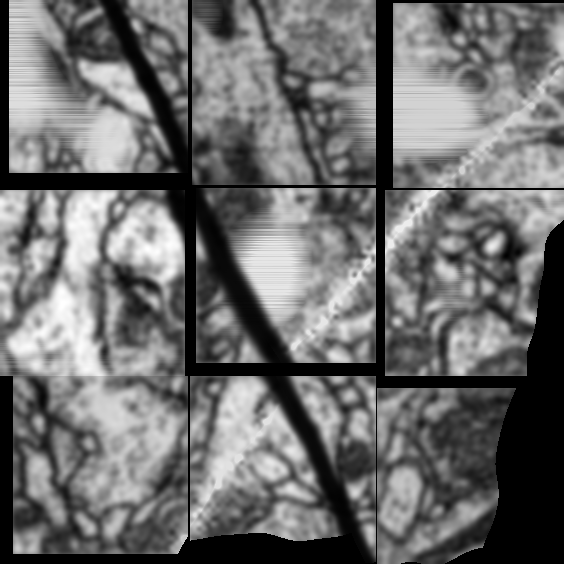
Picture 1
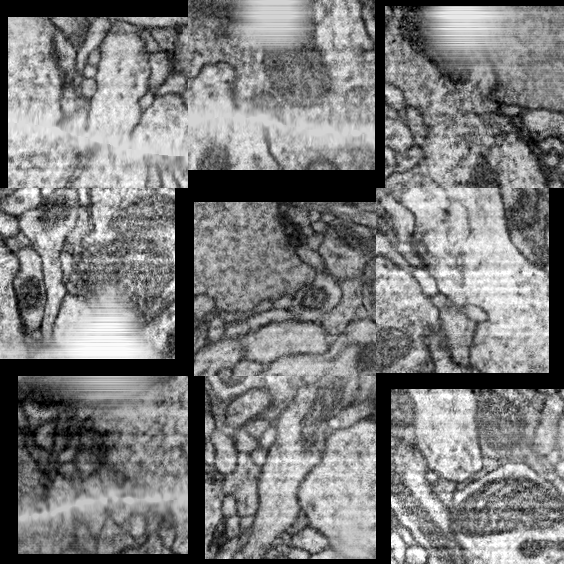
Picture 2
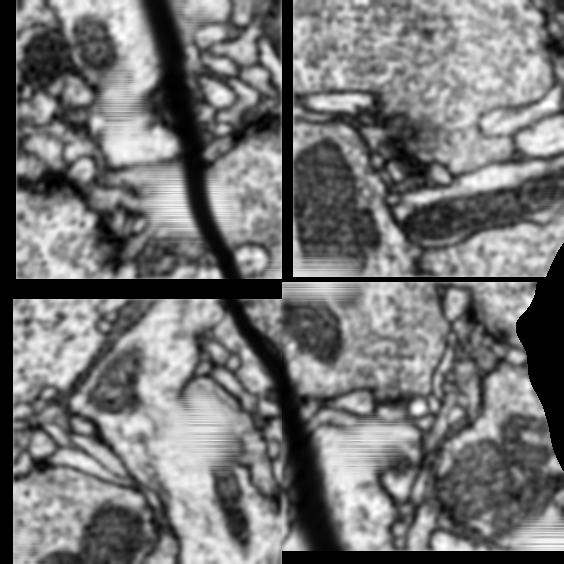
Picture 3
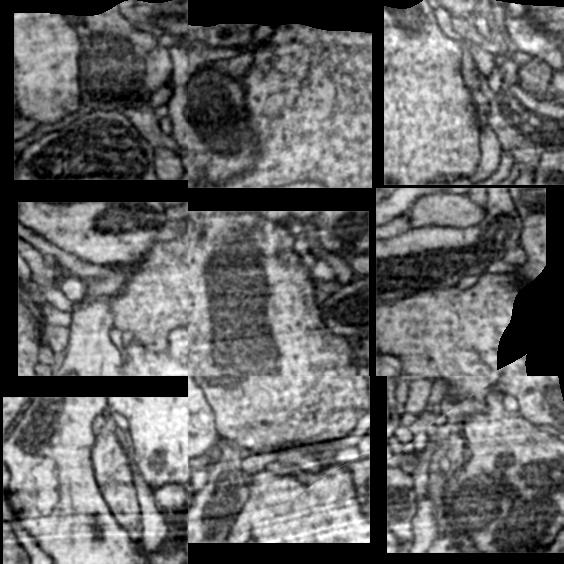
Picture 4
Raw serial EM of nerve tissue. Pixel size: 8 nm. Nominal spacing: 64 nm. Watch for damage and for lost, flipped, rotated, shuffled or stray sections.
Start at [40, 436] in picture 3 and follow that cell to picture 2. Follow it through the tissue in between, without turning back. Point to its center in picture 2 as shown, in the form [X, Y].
[376, 246]

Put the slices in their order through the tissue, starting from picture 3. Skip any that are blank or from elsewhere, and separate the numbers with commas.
3, 4, 2, 1

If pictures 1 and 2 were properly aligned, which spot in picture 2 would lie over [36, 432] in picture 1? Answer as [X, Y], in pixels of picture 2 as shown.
[430, 302]

